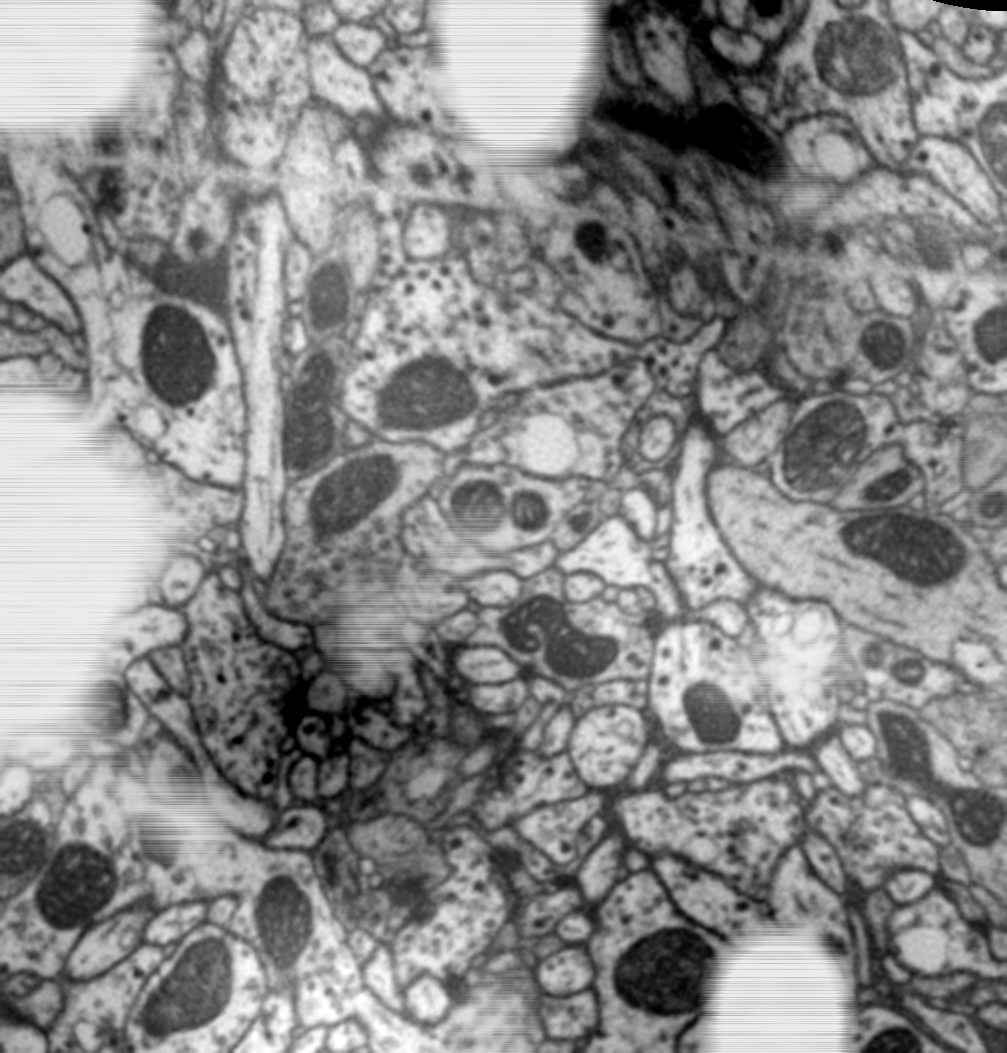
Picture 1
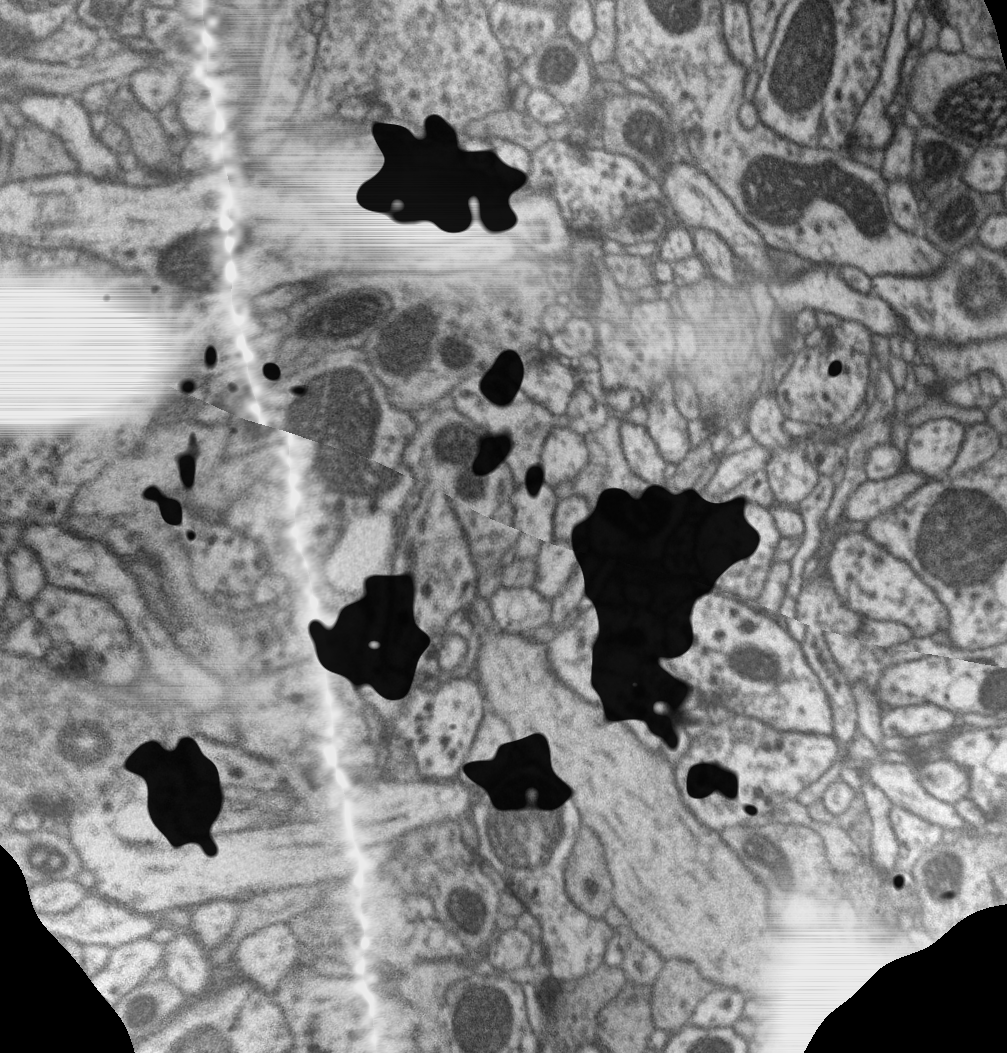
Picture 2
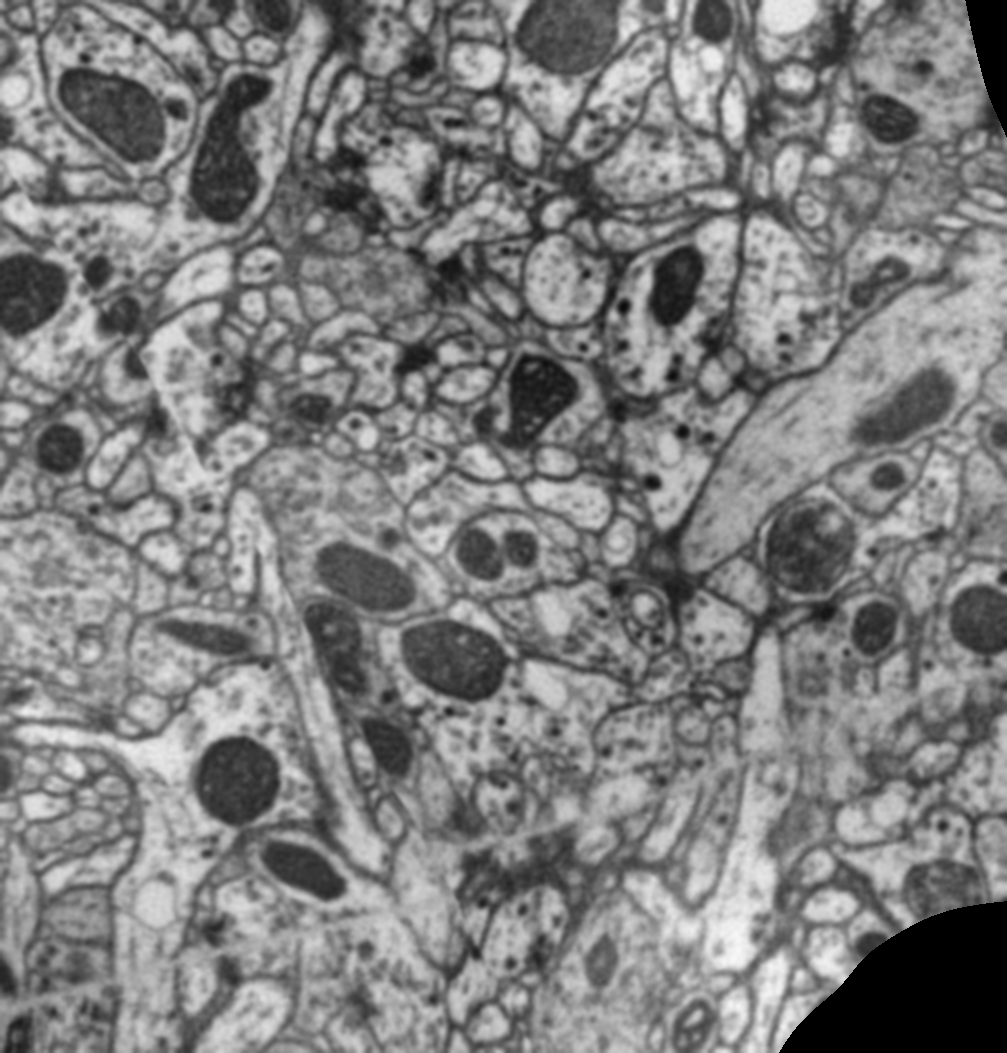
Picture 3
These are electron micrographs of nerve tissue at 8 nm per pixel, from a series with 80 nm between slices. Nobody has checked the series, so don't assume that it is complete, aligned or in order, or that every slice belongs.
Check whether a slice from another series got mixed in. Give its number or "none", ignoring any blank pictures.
none

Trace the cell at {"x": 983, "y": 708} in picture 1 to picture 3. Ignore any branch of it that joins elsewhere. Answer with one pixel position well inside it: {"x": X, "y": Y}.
{"x": 925, "y": 186}

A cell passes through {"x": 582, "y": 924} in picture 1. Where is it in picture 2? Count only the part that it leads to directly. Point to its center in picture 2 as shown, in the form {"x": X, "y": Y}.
{"x": 886, "y": 461}

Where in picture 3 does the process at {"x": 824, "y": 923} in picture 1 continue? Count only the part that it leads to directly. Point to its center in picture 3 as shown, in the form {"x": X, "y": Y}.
{"x": 702, "y": 58}

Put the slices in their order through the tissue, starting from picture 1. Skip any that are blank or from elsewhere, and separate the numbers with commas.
1, 3, 2

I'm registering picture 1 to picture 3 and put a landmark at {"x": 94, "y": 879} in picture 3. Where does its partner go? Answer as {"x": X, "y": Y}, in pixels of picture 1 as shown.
{"x": 18, "y": 274}

